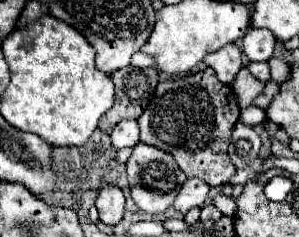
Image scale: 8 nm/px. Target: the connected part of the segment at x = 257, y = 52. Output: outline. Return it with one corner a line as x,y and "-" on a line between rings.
250,28
244,36
244,54
248,56
250,62
270,60
272,52
274,52
274,44
276,44
276,38
270,30

